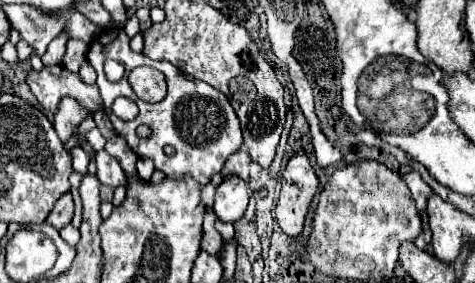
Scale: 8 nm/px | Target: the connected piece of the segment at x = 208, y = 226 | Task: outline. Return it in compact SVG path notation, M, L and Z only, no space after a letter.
M206 208L206 216L204 216L204 234L202 234L202 250L206 250L206 252L212 254L212 256L218 256L220 246L224 244L224 240L222 240L222 236L216 232L214 222L216 222L214 210L212 210L212 208Z

